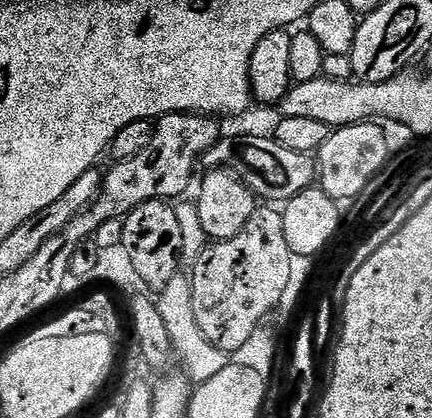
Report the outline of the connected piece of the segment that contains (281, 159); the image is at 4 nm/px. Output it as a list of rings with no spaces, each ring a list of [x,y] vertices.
[[[239,134],[236,138],[220,137],[207,149],[201,159],[207,168],[226,168],[251,189],[256,199],[271,204],[285,204],[303,190],[312,189],[317,182],[317,162],[306,150],[294,150],[275,141],[274,137],[262,138],[259,134]]]

